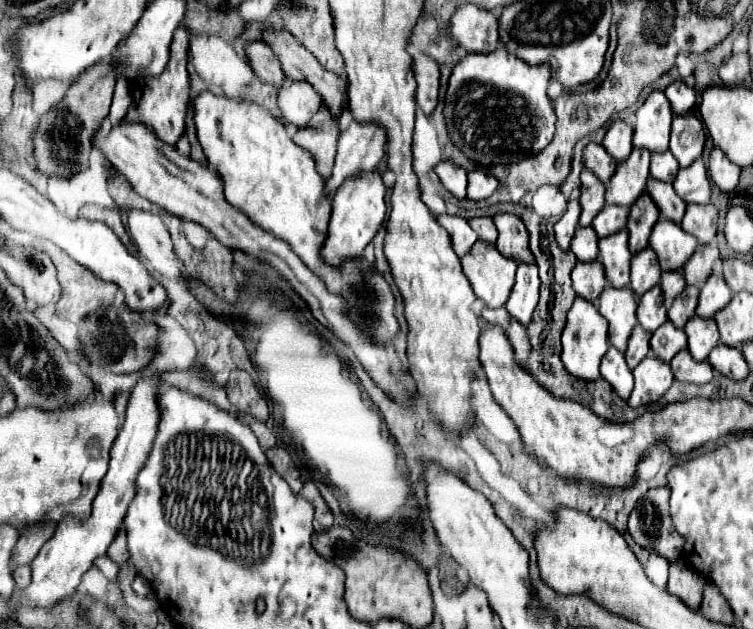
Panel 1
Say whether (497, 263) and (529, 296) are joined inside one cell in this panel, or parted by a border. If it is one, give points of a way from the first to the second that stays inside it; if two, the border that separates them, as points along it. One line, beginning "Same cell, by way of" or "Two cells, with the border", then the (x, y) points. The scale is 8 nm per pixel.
Two cells, with the border (505, 305), (507, 303), (507, 300), (509, 299), (509, 296), (511, 295), (511, 290), (515, 285), (516, 273), (518, 270), (518, 261)

